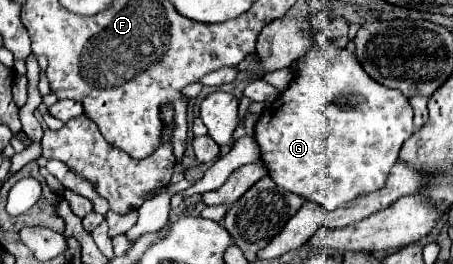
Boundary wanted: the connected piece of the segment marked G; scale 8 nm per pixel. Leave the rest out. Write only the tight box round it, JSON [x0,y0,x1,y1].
[255,31,413,211]

